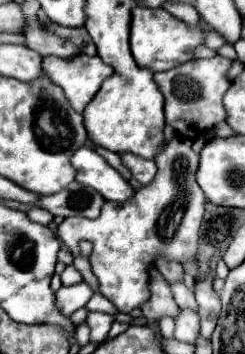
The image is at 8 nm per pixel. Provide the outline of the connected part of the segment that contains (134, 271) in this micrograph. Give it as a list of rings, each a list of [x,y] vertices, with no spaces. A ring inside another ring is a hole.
[[[174,136],[164,142],[154,162],[158,166],[156,178],[152,184],[142,186],[132,200],[124,204],[106,202],[98,218],[72,216],[58,226],[60,240],[74,256],[80,254],[78,246],[82,240],[92,244],[88,260],[98,278],[98,292],[126,314],[150,300],[150,270],[156,258],[198,266],[200,224],[206,198],[194,180],[198,154],[192,150],[192,140]]]

